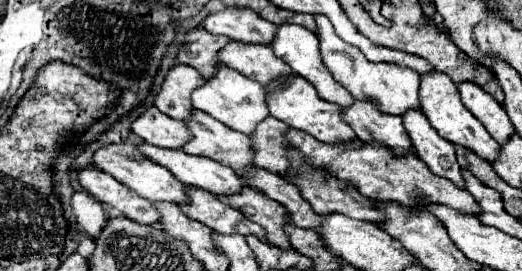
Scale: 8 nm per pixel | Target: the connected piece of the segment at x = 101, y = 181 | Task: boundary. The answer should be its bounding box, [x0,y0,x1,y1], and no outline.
[79,166,161,224]

